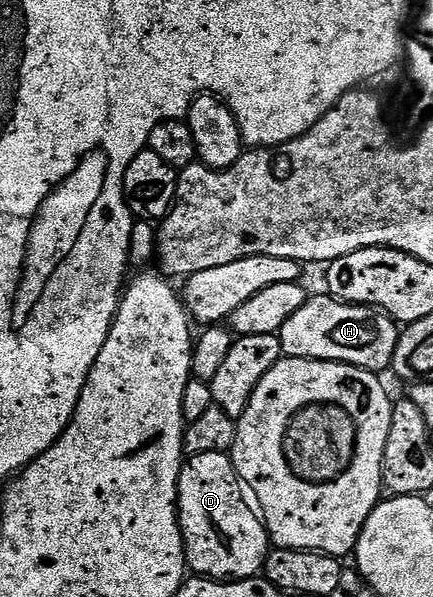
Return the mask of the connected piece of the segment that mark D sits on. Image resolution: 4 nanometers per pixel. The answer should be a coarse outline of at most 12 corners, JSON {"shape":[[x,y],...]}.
{"shape":[[227,454],[179,473],[192,575],[256,577],[267,527]]}

